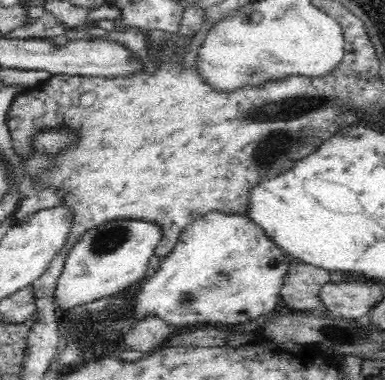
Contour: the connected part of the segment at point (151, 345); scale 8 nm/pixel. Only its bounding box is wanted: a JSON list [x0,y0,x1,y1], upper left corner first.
[123,315,169,352]

